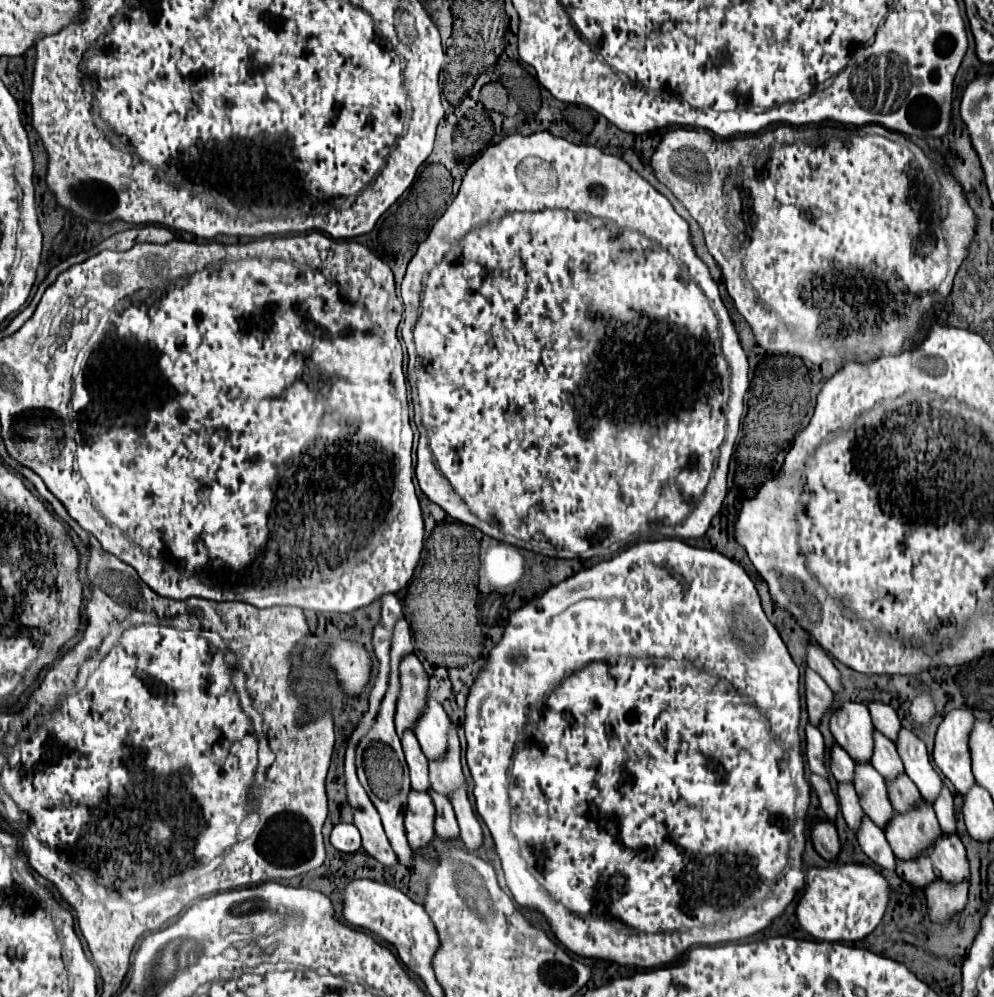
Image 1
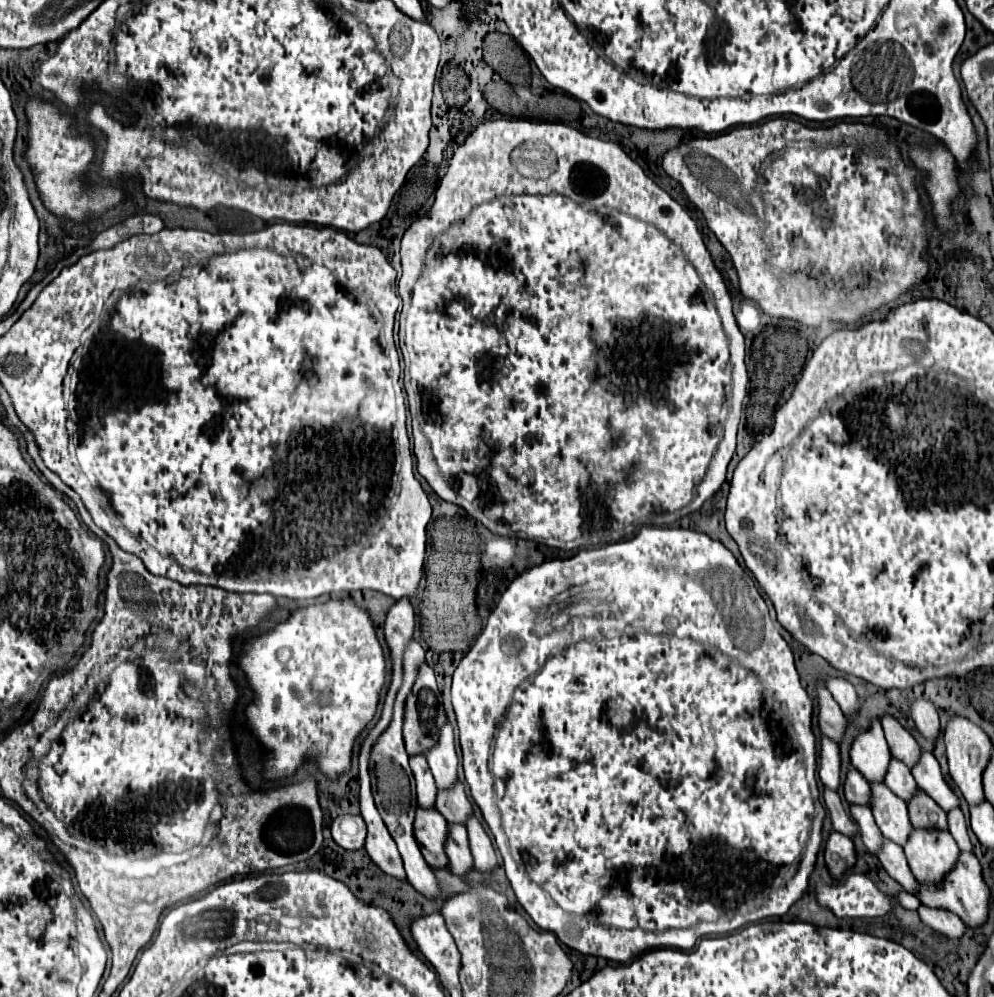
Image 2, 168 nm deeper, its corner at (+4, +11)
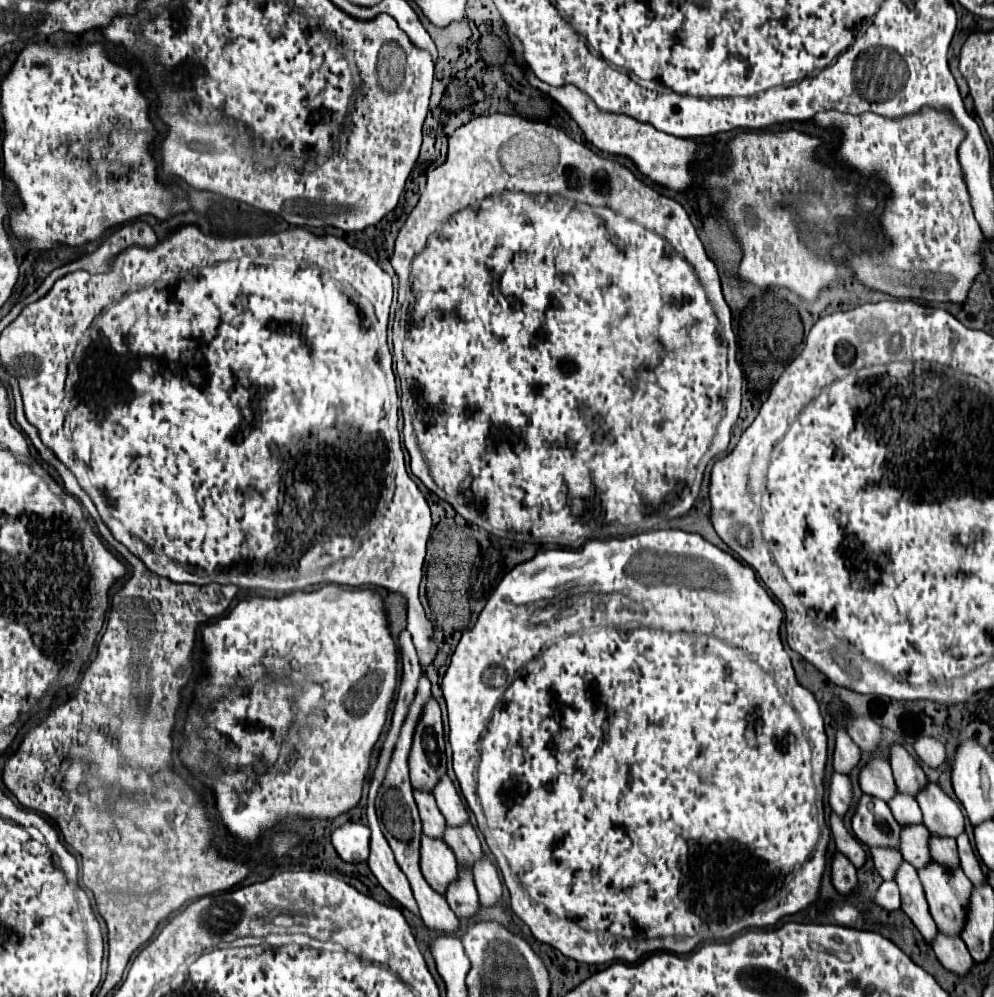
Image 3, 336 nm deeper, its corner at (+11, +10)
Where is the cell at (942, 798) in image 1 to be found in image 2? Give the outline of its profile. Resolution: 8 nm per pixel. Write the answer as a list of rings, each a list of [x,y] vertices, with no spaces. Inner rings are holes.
[[[961,809],[949,811],[947,819],[949,819],[949,833],[955,837],[959,849],[973,853],[973,845],[969,841],[969,833],[967,833],[967,825],[965,825],[965,817],[963,817]]]

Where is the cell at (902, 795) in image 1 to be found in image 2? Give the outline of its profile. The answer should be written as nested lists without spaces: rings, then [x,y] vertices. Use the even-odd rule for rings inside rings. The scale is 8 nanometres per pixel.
[[[917,791],[917,795],[907,803],[909,817],[913,827],[919,829],[947,829],[947,813],[931,801],[923,791]]]

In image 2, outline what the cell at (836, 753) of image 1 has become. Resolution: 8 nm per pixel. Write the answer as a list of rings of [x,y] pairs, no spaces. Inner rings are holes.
[[[849,767],[843,789],[845,789],[845,797],[847,797],[847,801],[851,805],[869,805],[871,787],[869,787],[869,783],[863,779],[863,775],[857,769]]]

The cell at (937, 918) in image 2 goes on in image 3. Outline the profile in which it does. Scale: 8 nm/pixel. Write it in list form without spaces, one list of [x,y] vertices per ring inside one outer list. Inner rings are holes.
[[[938,932],[936,938],[932,940],[932,948],[934,948],[934,954],[940,960],[940,964],[946,970],[952,970],[954,974],[966,974],[974,964],[972,956],[960,936],[950,936],[950,934]]]

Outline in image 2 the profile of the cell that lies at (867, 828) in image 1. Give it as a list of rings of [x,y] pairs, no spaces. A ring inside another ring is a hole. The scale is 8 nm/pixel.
[[[887,839],[885,845],[881,847],[881,851],[877,853],[877,857],[879,857],[881,865],[885,867],[885,871],[887,871],[895,881],[901,883],[901,887],[903,887],[907,893],[913,893],[913,895],[915,895],[915,885],[919,885],[919,883],[917,883],[915,875],[911,873],[909,865],[907,865],[903,847],[899,847],[897,843],[893,843],[893,841]]]

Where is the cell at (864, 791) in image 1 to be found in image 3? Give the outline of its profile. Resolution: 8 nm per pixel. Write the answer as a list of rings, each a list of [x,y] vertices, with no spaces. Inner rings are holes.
[[[902,824],[900,826],[900,854],[914,868],[928,862],[928,828],[924,824]]]

